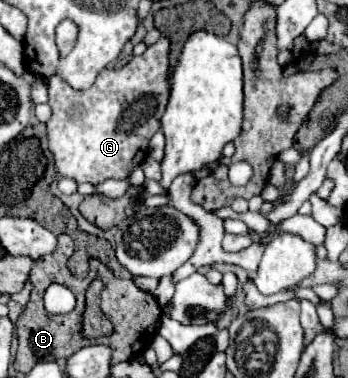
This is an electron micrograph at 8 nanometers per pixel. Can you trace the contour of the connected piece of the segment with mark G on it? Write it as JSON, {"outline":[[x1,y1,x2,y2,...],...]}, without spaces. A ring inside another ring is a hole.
{"outline":[[159,38,145,54,133,56,127,66,103,70,89,90,75,90,59,74,53,74,47,82,53,114,45,126,57,172,89,184,109,178,127,180,131,170,147,158,149,140,161,128,161,116,171,96,167,72,169,40]]}

